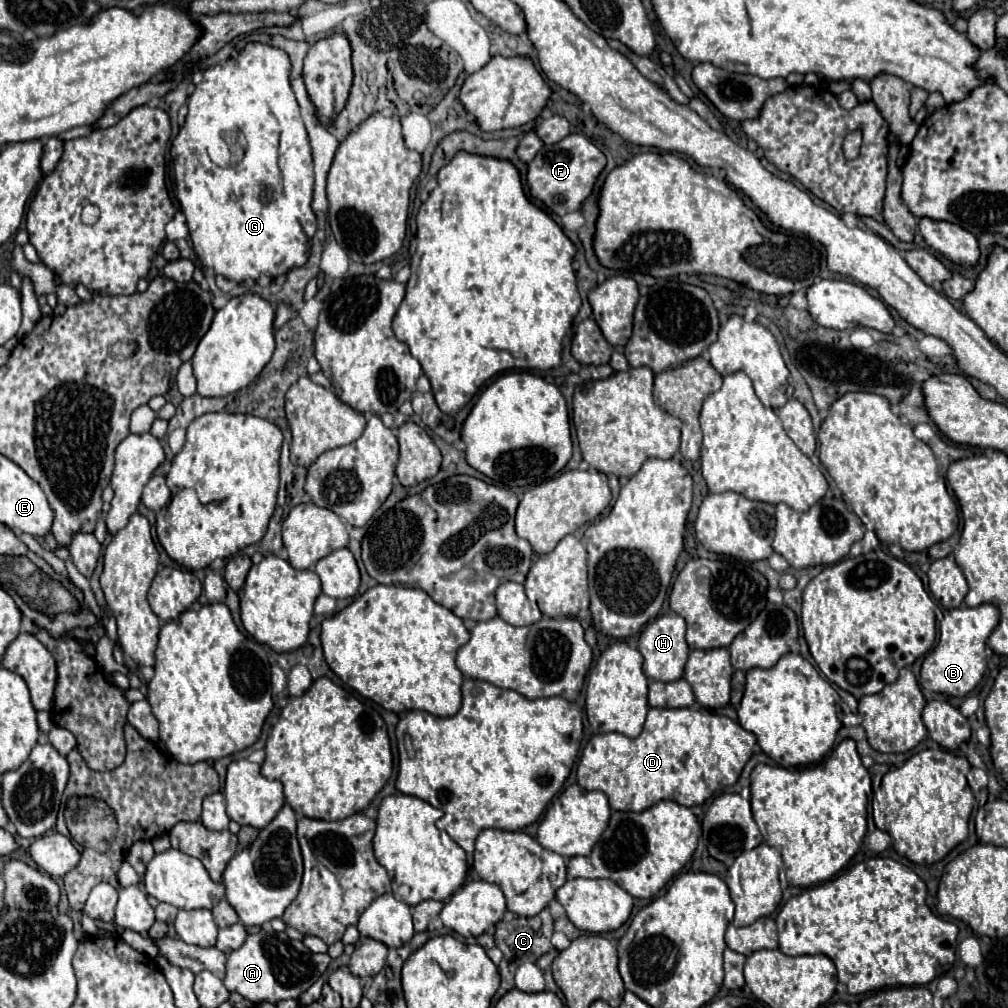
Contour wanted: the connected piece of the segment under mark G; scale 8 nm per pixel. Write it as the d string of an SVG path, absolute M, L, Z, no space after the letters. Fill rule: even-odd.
M248 42L236 56L228 58L224 64L204 70L202 82L196 86L194 94L188 98L188 116L180 134L174 138L170 156L174 164L176 176L176 198L180 202L180 210L186 216L186 224L190 230L190 238L194 244L194 252L200 258L202 266L212 268L216 274L234 280L258 280L260 276L278 278L280 274L290 272L296 266L304 266L310 256L310 240L316 232L316 214L312 212L312 188L314 188L314 170L312 170L312 184L310 176L306 184L292 182L290 188L284 190L284 180L280 178L282 172L276 174L274 156L278 154L272 140L262 140L262 128L274 128L278 132L278 146L280 146L280 130L276 128L276 118L292 118L300 116L300 108L296 96L290 86L290 58L284 50L262 44L262 42ZM228 126L238 126L244 134L248 146L244 160L234 168L218 168L212 164L206 152L206 142L218 138L218 132L226 130Z

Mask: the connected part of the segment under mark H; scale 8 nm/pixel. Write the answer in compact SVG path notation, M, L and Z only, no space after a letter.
M670 612L664 616L658 616L656 620L652 620L640 634L640 642L638 642L638 650L644 656L644 674L650 680L678 680L684 674L684 666L688 660L688 644L684 640L684 632L686 632L686 622Z

